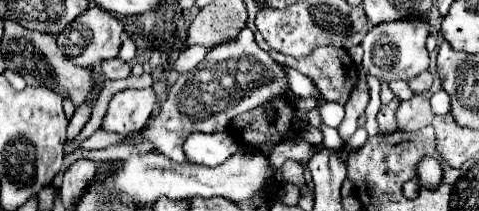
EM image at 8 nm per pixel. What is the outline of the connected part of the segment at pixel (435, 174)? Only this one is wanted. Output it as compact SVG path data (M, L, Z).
M425 157L419 165L417 165L417 173L421 177L421 183L429 189L435 189L441 181L441 165L437 159L433 157Z

